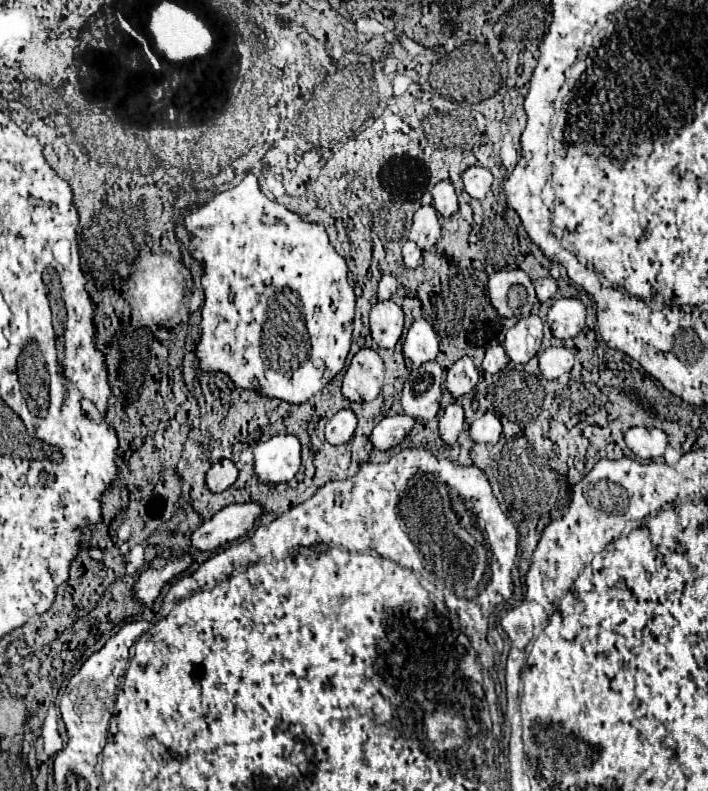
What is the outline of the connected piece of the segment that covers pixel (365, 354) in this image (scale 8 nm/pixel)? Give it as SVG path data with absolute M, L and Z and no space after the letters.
M362 348L352 358L344 380L342 394L352 402L368 402L374 400L384 382L384 362L372 348Z

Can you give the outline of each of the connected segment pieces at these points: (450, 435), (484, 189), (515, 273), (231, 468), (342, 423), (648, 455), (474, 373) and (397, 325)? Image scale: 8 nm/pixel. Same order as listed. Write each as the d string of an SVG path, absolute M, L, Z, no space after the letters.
M452 402L440 418L440 436L446 444L454 444L464 430L464 408L460 402Z
M470 166L464 176L464 190L472 196L472 198L478 198L482 200L488 192L490 192L490 186L492 186L492 172L488 168L482 168L482 166Z
M500 270L490 276L488 296L500 316L524 318L536 304L536 292L524 270Z
M220 460L212 464L212 468L206 474L206 486L210 492L224 492L228 490L238 478L238 468L232 460Z
M344 408L332 416L326 424L326 440L334 446L346 444L356 430L356 414L350 408Z
M636 426L636 428L630 428L626 432L624 440L626 440L628 448L644 460L652 460L652 458L662 456L666 446L668 446L668 436L660 428L648 430L644 426Z
M462 356L446 376L446 388L454 398L460 398L468 394L478 384L478 368L474 366L474 360L470 356Z
M394 300L376 302L370 310L372 338L380 348L394 348L402 336L404 312Z

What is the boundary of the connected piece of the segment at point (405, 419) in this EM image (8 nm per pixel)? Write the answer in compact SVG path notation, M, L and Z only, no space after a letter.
M398 414L398 416L382 418L376 424L376 428L372 430L370 442L378 450L390 450L390 448L398 446L406 438L406 434L412 430L414 424L416 424L416 418L412 418L408 414Z

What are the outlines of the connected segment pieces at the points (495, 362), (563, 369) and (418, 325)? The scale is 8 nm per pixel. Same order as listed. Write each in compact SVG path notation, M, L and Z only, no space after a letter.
M498 344L498 346L492 346L492 348L486 350L486 356L484 356L482 368L484 368L486 372L490 372L490 374L496 374L496 372L500 372L502 368L506 368L508 362L510 362L510 358L508 358L504 346Z
M550 346L540 354L540 370L544 378L556 380L574 366L574 352L566 346Z
M416 318L404 338L404 358L408 368L420 368L420 364L434 360L438 354L438 334L426 318Z

